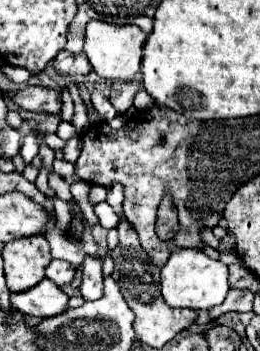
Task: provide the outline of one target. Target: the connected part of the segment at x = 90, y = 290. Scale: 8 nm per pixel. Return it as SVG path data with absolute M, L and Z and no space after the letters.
M87 256L83 262L83 284L81 296L85 300L97 300L103 296L103 274L101 274L101 260Z

